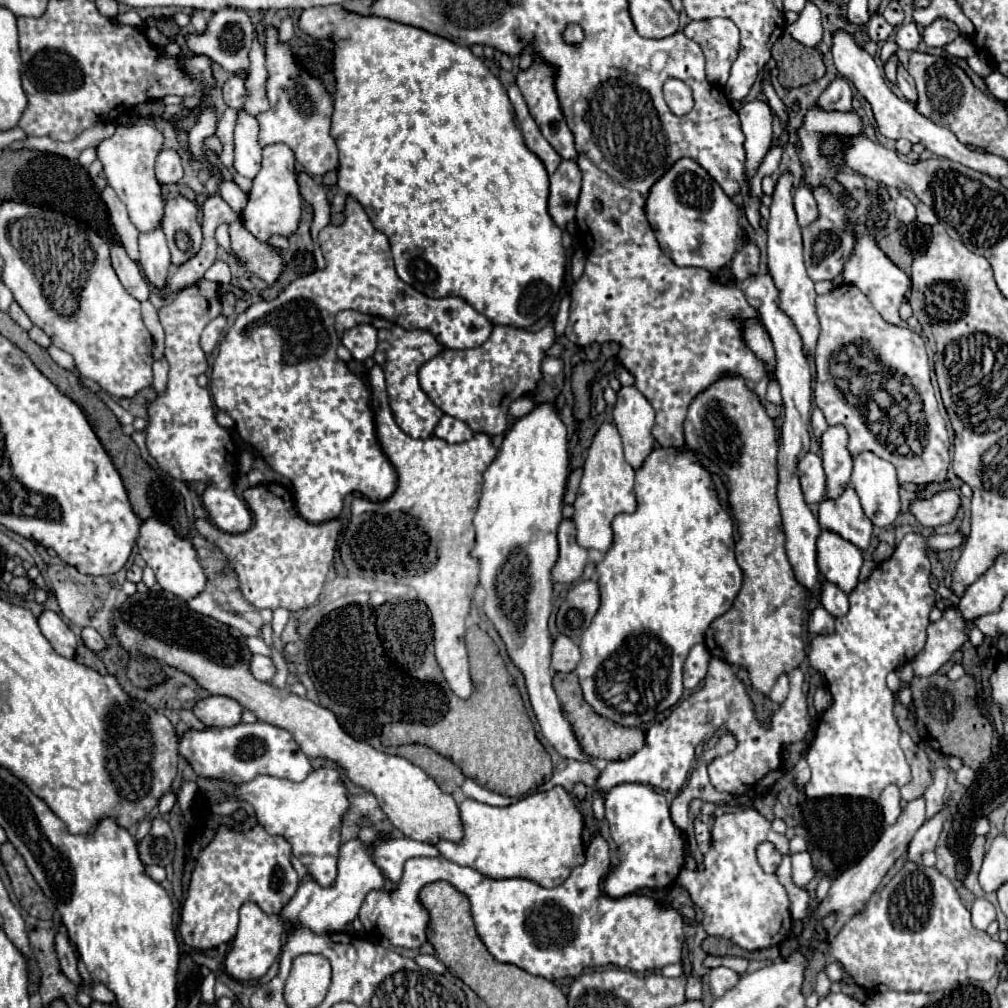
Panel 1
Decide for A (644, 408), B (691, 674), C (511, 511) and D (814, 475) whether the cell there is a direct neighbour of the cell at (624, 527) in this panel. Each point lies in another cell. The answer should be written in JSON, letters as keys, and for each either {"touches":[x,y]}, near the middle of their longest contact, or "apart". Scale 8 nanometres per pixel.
{"A":{"touches":[645,458]},"B":{"touches":[684,663]},"C":"apart","D":"apart"}

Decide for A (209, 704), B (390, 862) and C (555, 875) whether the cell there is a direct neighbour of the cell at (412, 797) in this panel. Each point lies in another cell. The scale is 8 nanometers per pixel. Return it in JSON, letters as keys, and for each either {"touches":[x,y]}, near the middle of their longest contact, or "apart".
{"A":{"touches":[230,698]},"B":{"touches":[420,841]},"C":{"touches":[462,826]}}

